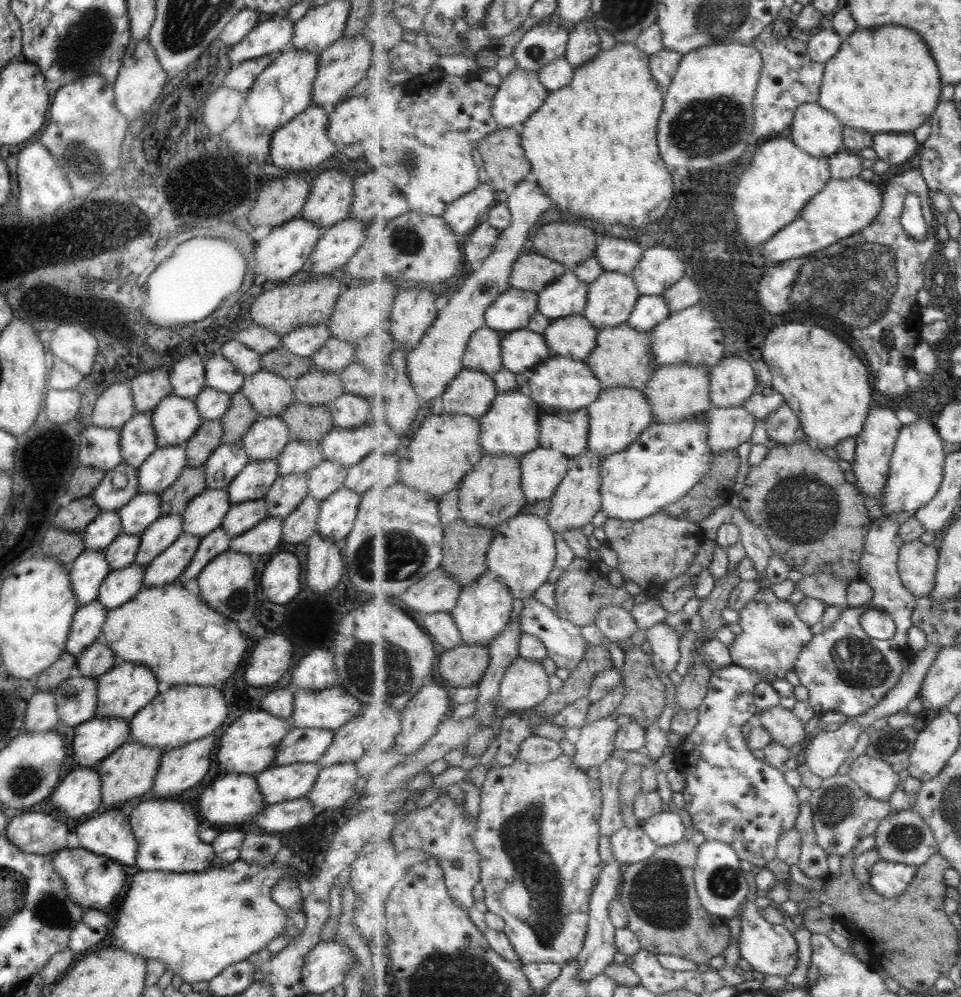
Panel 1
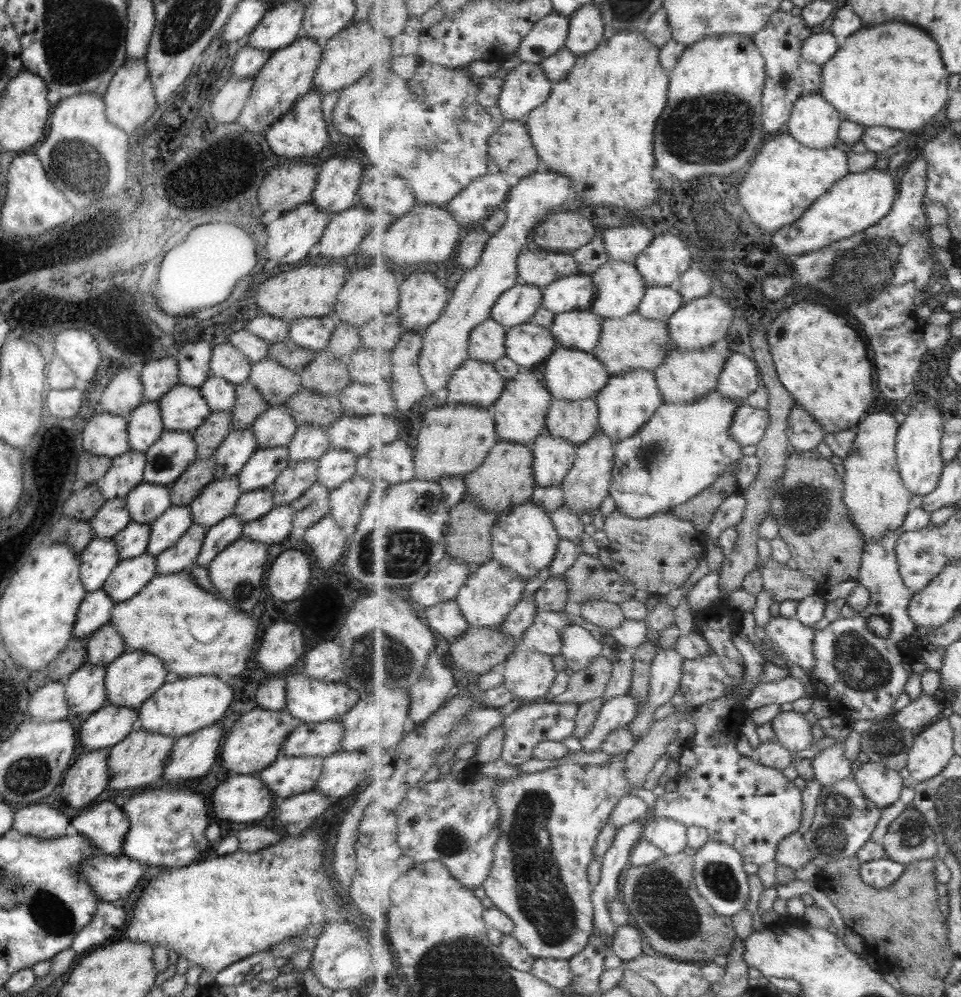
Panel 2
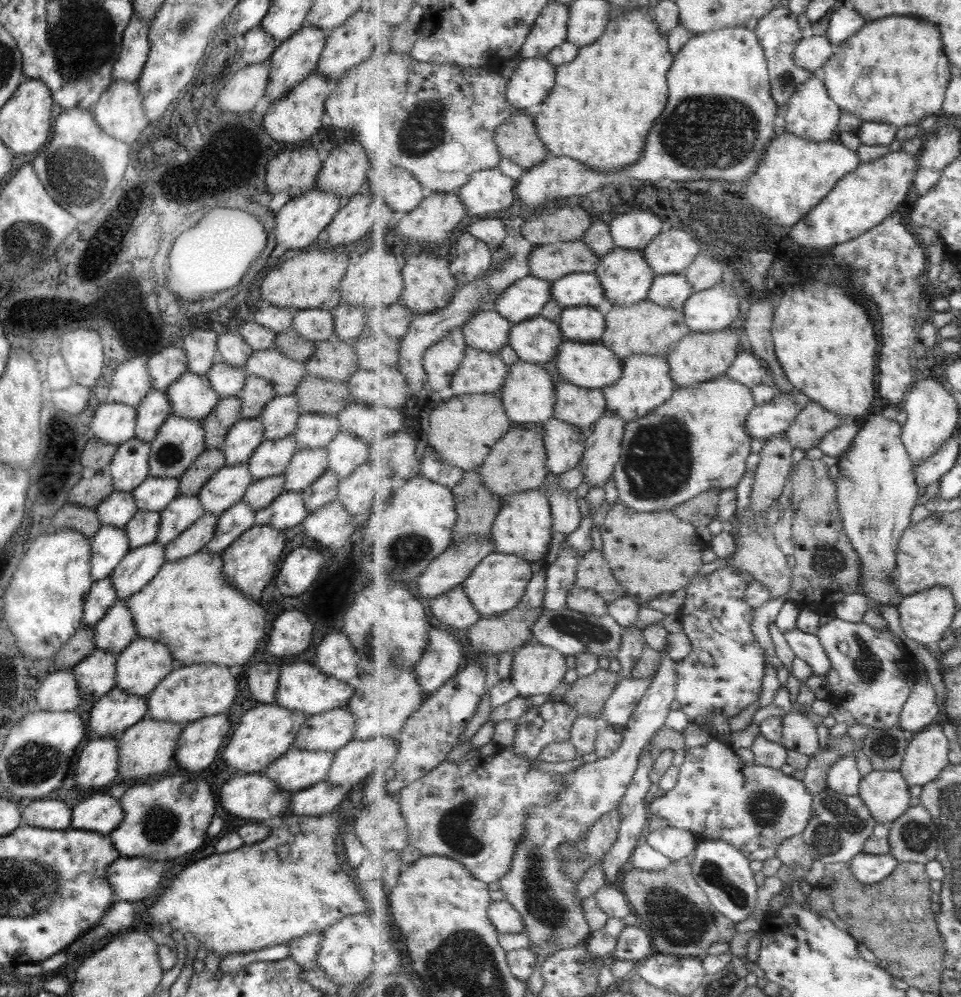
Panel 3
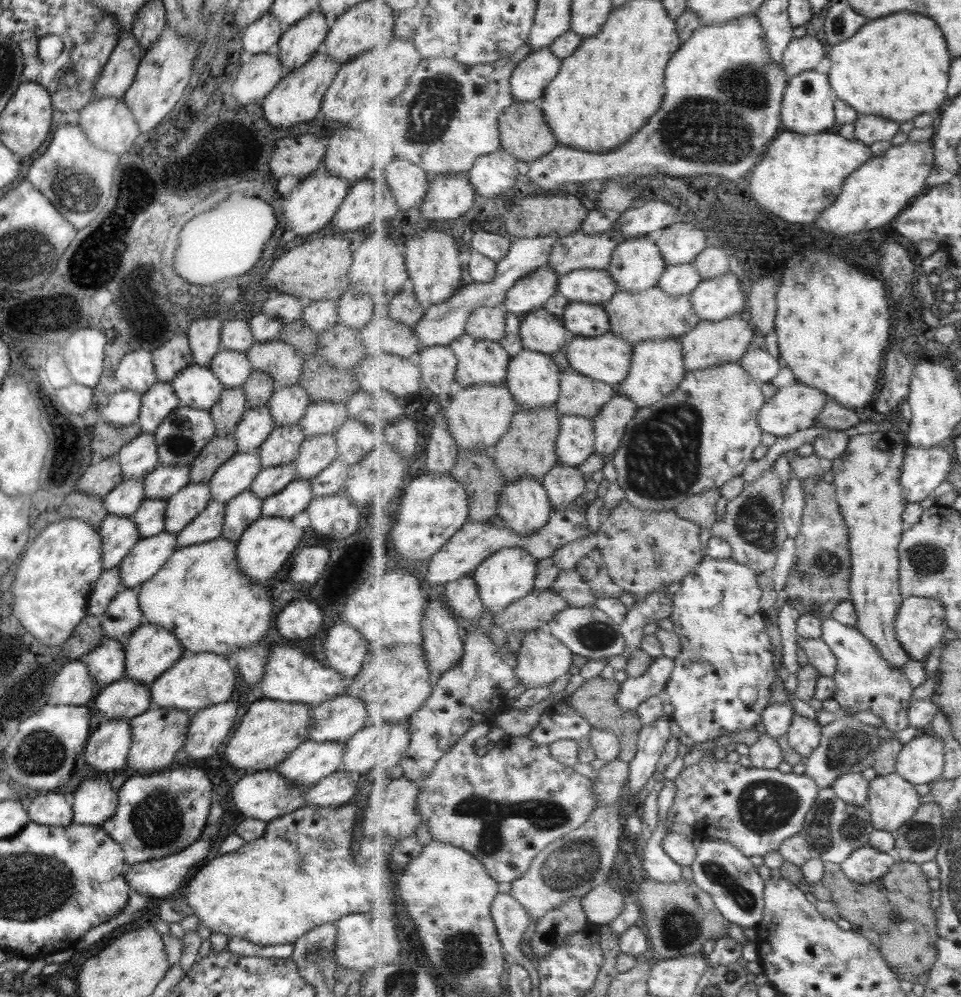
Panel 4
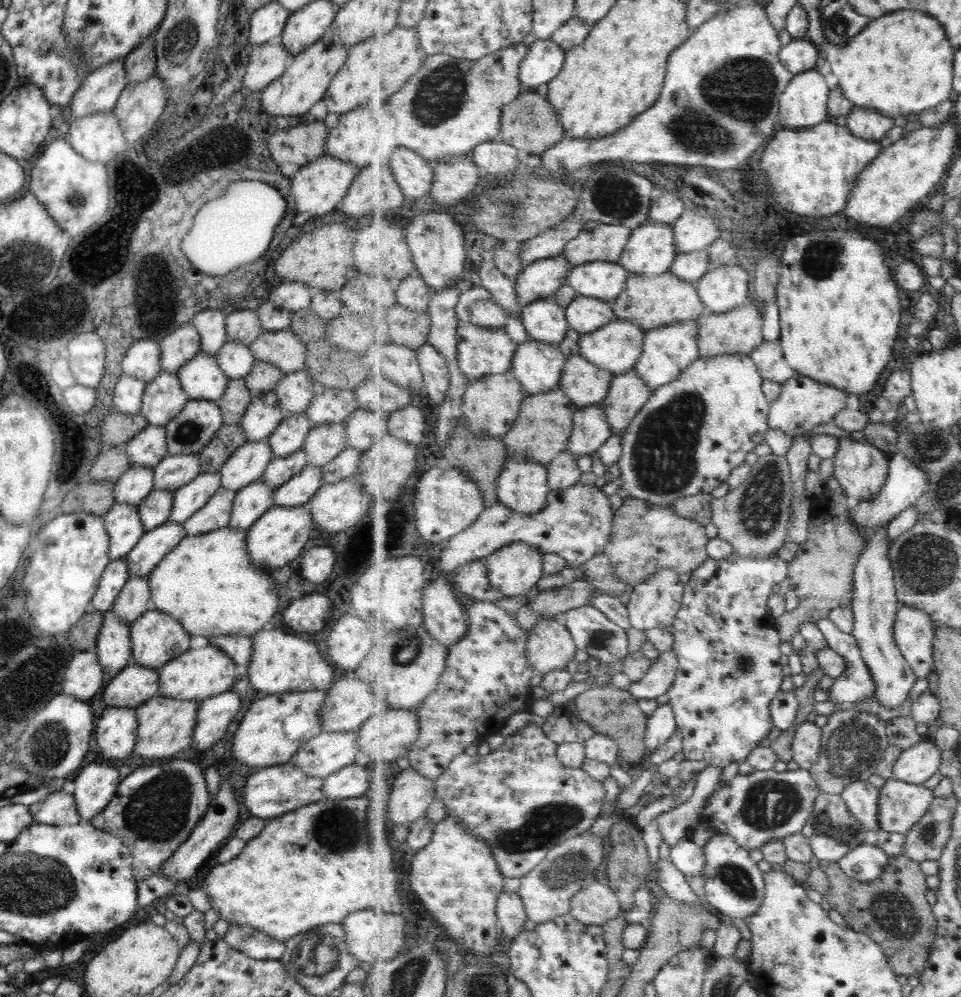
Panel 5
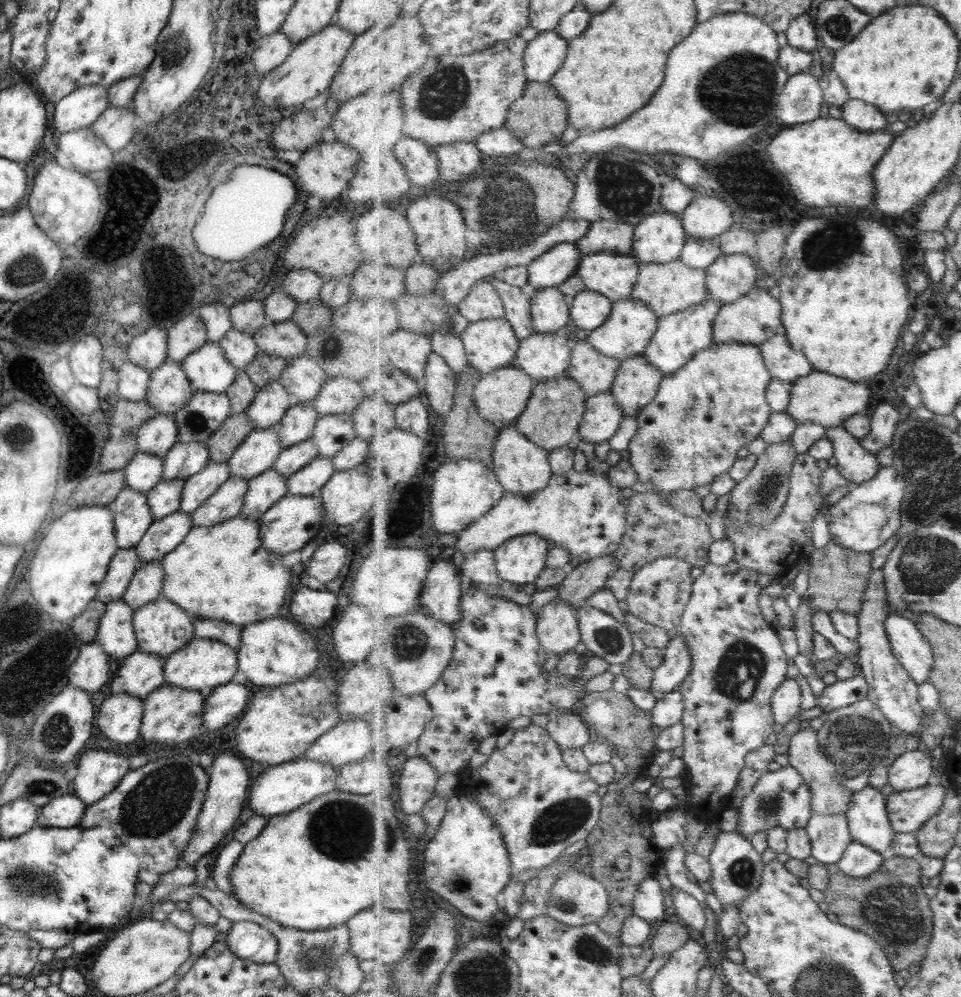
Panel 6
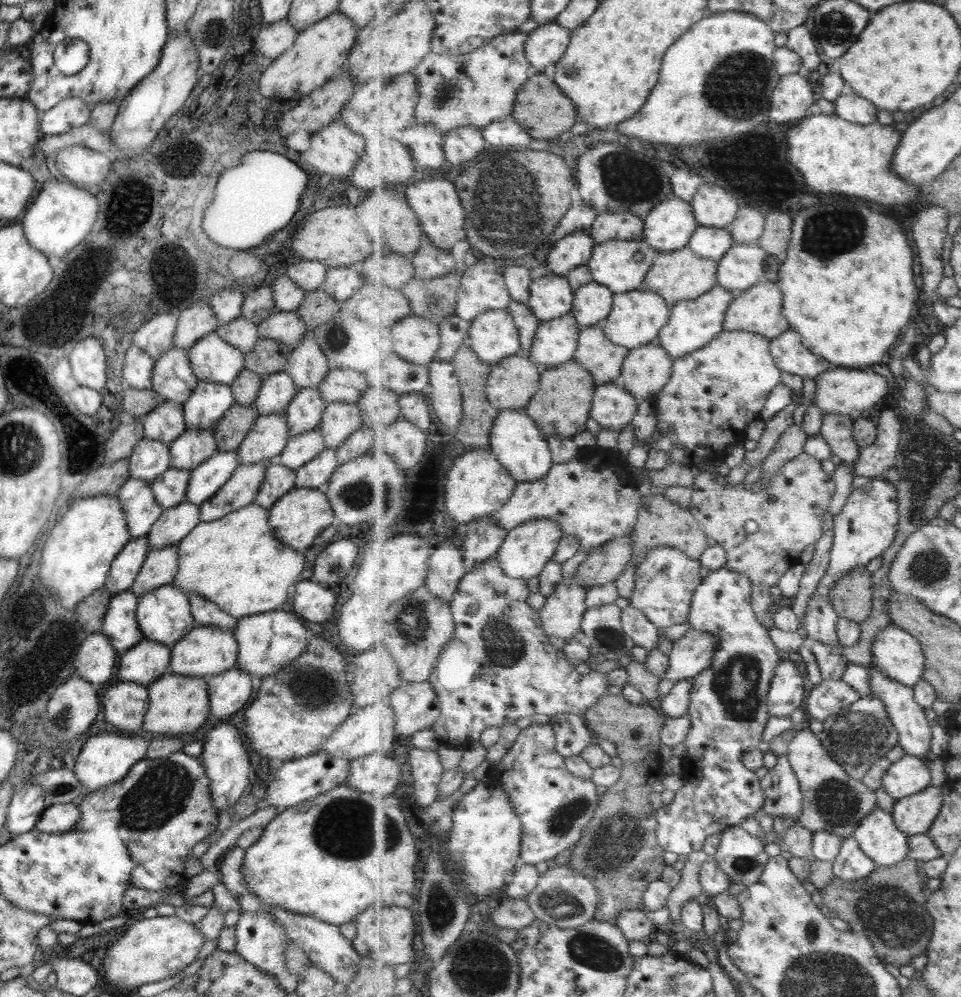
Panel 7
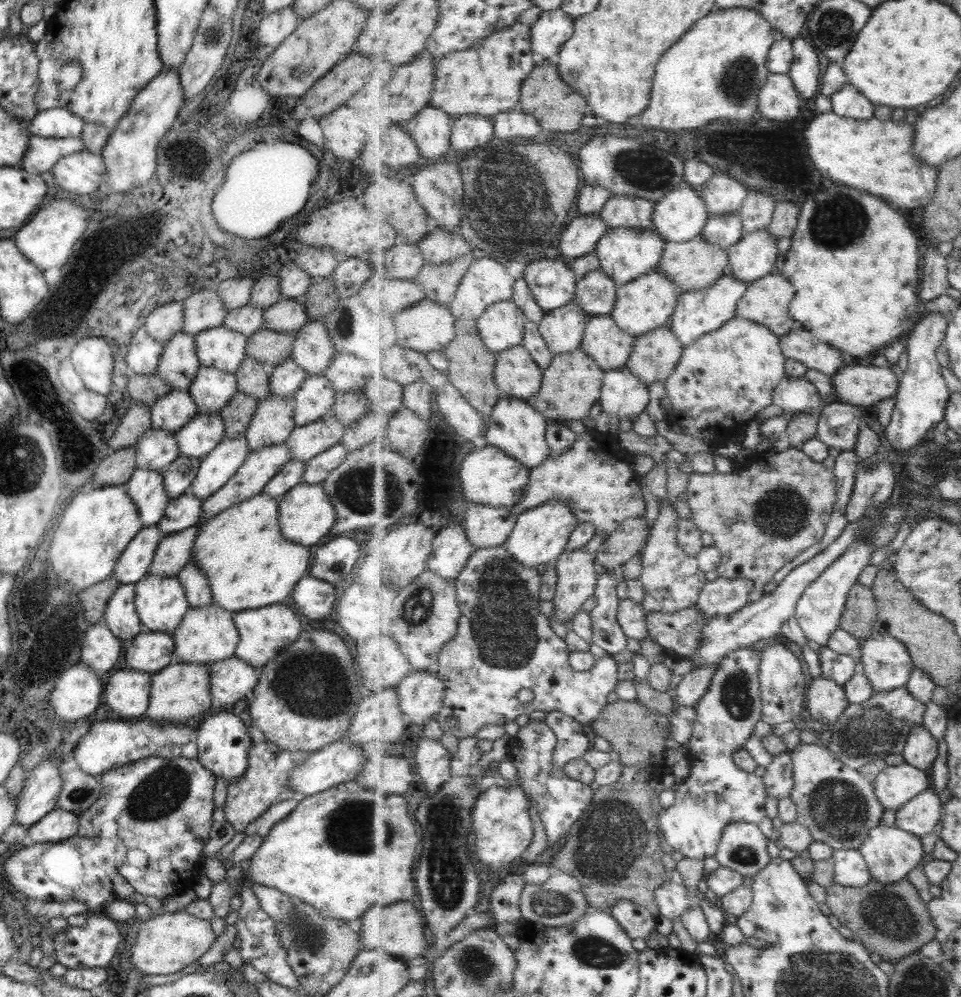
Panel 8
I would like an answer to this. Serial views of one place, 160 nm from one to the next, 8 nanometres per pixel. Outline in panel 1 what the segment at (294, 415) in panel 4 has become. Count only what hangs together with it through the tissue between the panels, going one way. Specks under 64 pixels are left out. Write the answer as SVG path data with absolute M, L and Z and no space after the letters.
M270 416L258 418L240 442L249 461L259 462L276 460L290 440L290 432L279 416Z

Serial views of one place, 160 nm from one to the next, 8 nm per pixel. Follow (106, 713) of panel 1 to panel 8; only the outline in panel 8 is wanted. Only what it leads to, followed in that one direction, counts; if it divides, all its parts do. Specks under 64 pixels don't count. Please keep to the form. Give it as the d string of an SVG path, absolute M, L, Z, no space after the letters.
M149 574L134 585L134 607L141 632L171 635L190 608L176 577L163 578Z

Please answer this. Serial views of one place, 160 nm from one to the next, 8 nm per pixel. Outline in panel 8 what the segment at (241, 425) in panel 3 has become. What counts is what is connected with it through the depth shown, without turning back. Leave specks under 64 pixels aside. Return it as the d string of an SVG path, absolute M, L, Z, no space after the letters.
M291 358L269 369L270 395L291 398L305 380L306 372Z

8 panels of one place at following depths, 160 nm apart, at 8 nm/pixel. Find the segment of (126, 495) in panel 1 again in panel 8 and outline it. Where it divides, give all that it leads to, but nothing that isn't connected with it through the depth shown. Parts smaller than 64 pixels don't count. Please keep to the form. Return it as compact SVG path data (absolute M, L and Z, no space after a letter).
M170 389L150 407L151 430L175 433L198 413L187 390Z

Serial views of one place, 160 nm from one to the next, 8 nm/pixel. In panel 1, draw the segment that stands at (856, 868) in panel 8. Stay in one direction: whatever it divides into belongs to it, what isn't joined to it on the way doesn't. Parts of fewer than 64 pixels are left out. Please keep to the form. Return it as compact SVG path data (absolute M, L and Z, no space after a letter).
M877 861L872 868L872 887L887 898L904 895L909 885L915 881L917 866L898 862Z

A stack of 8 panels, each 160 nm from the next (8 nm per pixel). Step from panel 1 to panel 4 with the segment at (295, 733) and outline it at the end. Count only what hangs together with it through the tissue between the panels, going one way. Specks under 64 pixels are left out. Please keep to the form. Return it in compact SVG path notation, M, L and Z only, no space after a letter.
M343 693L328 701L311 704L309 716L307 739L344 743L365 726L367 713L360 698Z

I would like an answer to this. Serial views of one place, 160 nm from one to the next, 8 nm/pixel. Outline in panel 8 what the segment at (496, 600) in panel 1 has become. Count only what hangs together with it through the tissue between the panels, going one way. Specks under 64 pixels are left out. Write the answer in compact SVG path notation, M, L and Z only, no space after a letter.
M547 502L533 510L520 513L517 524L504 544L507 550L525 566L549 565L557 562L560 554L566 551L569 539L580 522L571 508L563 502Z

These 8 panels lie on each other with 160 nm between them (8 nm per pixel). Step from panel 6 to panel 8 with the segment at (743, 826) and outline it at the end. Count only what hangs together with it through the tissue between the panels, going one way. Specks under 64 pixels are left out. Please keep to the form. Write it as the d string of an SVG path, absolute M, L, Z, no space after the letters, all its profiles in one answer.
M785 751L775 755L762 777L769 795L774 796L777 800L791 797L794 787L792 754Z

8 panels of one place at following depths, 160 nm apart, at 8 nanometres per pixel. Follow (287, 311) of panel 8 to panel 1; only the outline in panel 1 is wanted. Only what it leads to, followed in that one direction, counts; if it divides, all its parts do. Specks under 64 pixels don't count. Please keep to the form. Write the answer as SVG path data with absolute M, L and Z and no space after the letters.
M259 369L255 374L244 376L240 390L249 401L259 418L278 416L280 412L294 400L292 382L269 371Z

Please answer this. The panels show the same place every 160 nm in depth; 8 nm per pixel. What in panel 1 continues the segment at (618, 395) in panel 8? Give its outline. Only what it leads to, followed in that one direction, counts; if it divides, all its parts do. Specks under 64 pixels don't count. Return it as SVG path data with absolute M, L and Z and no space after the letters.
M537 448L520 460L522 484L528 502L552 499L561 481L568 476L571 458L559 450Z

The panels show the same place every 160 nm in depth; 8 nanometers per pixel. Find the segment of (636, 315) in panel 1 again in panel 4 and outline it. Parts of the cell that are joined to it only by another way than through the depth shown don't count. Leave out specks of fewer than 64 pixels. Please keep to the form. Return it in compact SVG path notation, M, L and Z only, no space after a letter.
M695 263L668 265L659 281L659 288L678 297L690 295L702 281L702 274Z

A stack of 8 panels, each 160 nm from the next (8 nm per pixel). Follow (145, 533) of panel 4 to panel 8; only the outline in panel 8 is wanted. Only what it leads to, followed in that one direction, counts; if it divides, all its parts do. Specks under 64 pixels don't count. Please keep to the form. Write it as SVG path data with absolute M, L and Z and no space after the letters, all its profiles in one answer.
M178 456L174 462L160 472L168 499L177 498L187 492L192 480L196 478L200 463L199 458Z

